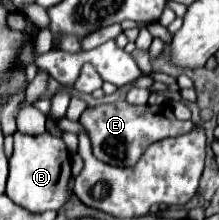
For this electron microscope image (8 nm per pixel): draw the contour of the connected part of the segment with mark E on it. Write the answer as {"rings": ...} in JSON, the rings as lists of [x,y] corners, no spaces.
{"rings":[[[126,101],[88,107],[82,113],[80,123],[88,131],[94,157],[110,165],[134,165],[134,161],[138,161],[138,157],[146,151],[146,145],[166,137],[186,135],[196,127],[192,121],[178,121],[168,103],[150,107],[150,105],[130,105]]]}

